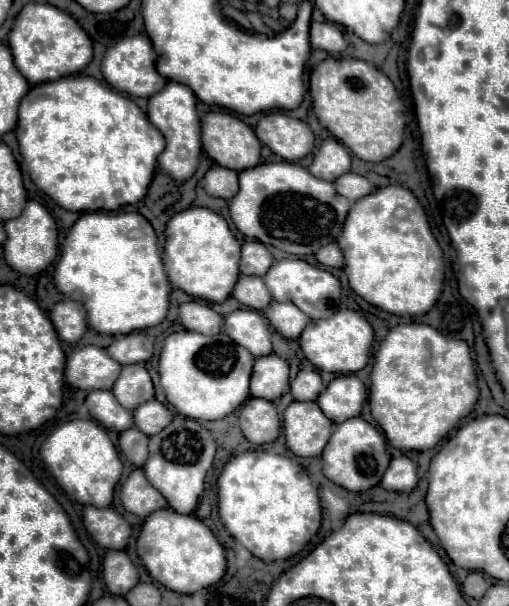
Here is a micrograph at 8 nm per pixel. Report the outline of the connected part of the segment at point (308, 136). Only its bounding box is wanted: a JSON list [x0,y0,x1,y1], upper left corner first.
[256,114,314,162]

